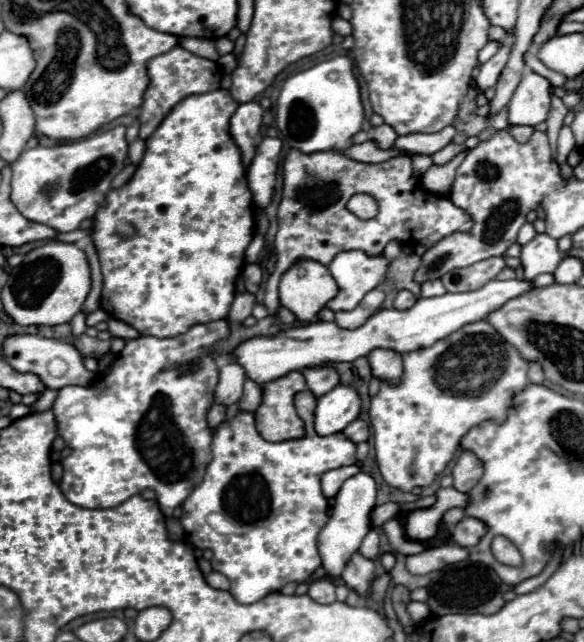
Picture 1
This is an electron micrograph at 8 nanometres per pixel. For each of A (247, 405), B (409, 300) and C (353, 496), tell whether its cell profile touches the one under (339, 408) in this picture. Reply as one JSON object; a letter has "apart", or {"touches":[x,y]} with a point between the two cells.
{"A":"apart","B":"apart","C":"apart"}

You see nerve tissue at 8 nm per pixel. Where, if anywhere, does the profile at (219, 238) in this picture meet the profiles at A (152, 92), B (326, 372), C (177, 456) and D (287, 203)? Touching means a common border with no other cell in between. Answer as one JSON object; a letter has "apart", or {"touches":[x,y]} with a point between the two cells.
{"A":{"touches":[178,104]},"B":"apart","C":{"touches":[183,333]},"D":"apart"}

